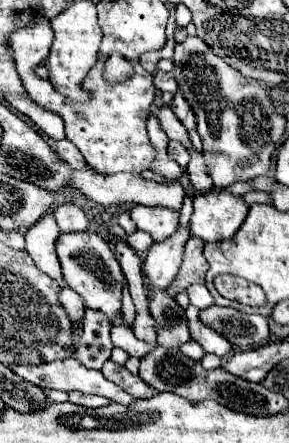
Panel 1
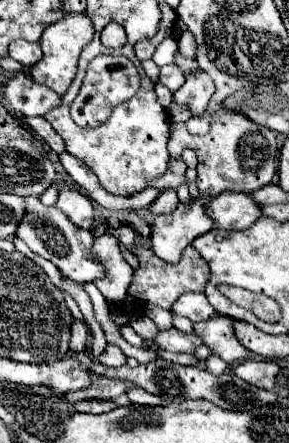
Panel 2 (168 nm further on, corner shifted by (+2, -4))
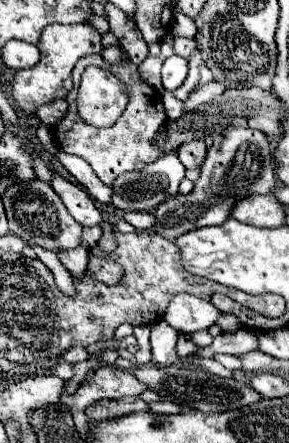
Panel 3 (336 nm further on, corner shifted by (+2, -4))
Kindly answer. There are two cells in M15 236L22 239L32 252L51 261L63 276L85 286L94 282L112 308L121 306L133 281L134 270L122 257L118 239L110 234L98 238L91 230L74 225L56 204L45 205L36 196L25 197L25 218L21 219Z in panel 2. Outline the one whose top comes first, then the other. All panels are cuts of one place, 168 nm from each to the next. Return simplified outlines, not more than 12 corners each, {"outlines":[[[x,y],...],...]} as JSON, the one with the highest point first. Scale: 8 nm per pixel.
{"outlines":[[[25,197],[15,236],[85,286],[105,275],[93,232]],[[102,234],[93,259],[105,268],[94,285],[112,308],[127,297],[134,274],[118,239]]]}

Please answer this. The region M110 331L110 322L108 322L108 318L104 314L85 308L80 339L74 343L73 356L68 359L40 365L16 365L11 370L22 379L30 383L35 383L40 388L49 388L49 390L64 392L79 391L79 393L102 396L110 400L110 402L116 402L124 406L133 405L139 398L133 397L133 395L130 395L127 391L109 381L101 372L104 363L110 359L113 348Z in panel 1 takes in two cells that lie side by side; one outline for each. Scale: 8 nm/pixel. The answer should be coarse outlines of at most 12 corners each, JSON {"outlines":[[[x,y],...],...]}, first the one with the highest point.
{"outlines":[[[85,308],[73,358],[101,370],[111,357],[111,325]],[[79,360],[16,365],[37,387],[79,391],[130,406],[133,397]]]}

